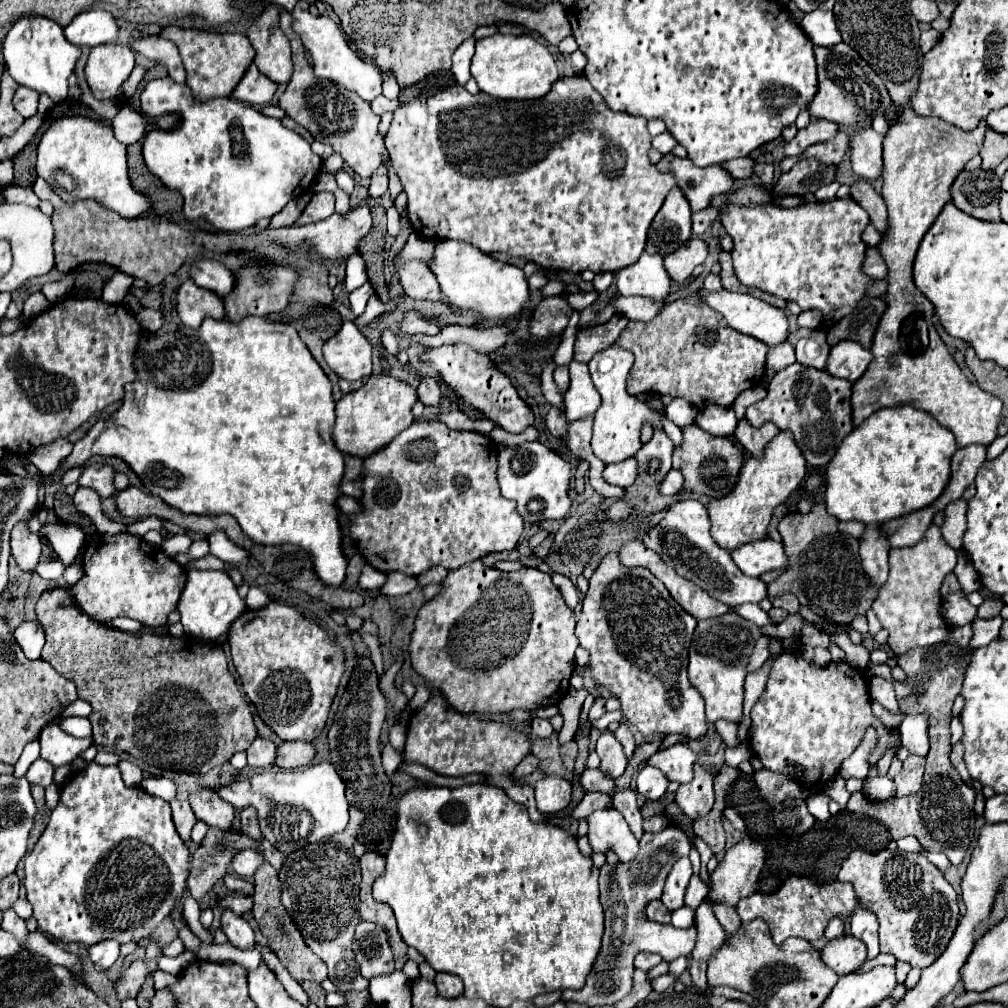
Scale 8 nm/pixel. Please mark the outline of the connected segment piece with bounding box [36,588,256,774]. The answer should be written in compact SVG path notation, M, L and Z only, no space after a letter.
M66 588L44 592L36 602L36 618L46 632L42 658L64 678L72 680L78 688L78 698L92 706L90 722L96 748L116 754L124 752L138 764L150 764L174 772L206 774L254 742L256 726L252 712L228 670L222 648L196 640L154 636L150 632L128 634L96 624L90 616L84 616L76 604L72 604L72 596L68 596Z

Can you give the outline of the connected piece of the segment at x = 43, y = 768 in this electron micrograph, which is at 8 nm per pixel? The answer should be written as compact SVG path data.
M38 758L38 760L30 766L30 770L28 770L28 774L26 774L26 780L28 780L30 784L36 784L36 786L46 788L48 784L52 784L52 774L54 774L52 764L48 764L46 760Z

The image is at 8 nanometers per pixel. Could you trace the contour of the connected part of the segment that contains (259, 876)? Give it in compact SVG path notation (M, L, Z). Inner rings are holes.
M266 862L264 868L260 868L260 872L256 872L256 876L254 876L254 896L252 896L254 898L254 908L252 908L252 914L254 914L256 922L260 924L262 934L268 938L268 948L286 966L290 976L296 982L316 982L316 984L322 984L322 980L328 978L326 964L306 946L306 942L304 942L296 922L284 910L284 906L280 902L280 896L282 896L282 882L278 878L278 870L272 868Z

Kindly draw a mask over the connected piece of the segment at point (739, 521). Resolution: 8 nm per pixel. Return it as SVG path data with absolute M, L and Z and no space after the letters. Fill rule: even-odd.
M778 430L778 434L764 446L758 458L746 454L734 488L722 498L712 498L706 506L712 524L710 532L714 542L724 550L734 552L744 544L766 540L774 508L786 502L790 492L802 484L806 472L808 472L808 464L800 448L796 446L790 430Z

